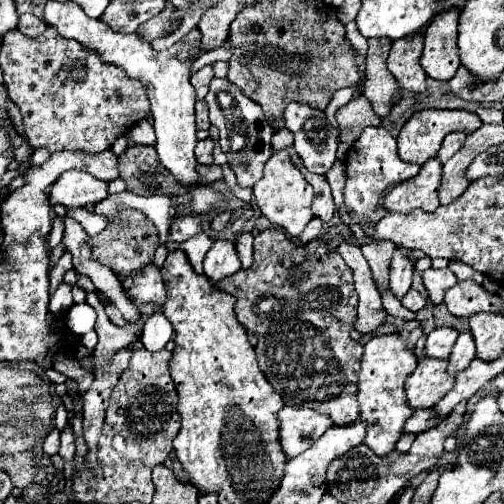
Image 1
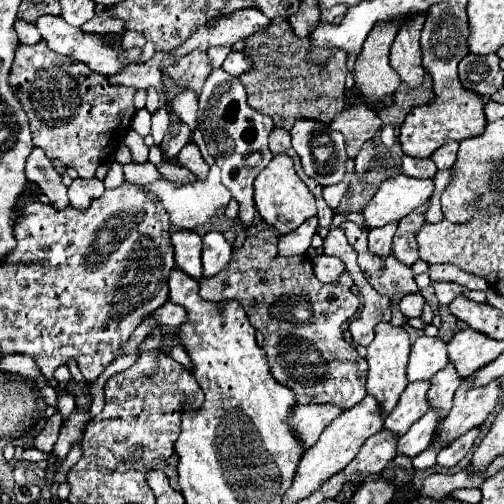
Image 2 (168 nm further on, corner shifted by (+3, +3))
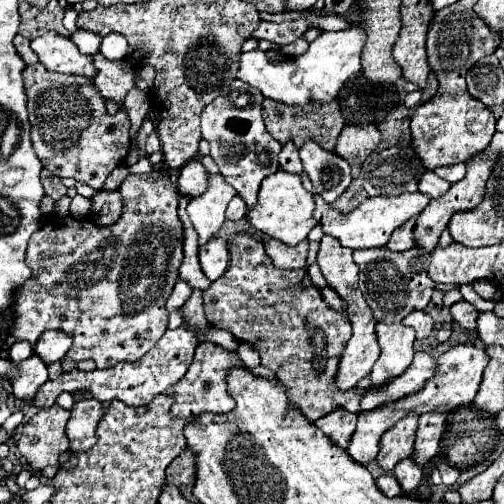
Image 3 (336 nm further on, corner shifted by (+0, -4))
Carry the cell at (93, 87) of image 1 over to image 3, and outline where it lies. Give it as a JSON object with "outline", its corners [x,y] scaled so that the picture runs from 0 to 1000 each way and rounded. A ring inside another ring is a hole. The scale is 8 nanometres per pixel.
{"outline":[[[69,125],[46,137],[46,165],[54,185],[62,276],[85,331],[113,351],[145,351],[149,359],[165,359],[185,375],[200,375],[212,347],[236,331],[256,304],[256,228],[244,216],[236,216],[228,228],[212,224],[212,196],[200,196],[200,185],[192,173],[185,173],[181,153],[121,149],[89,137],[81,125]]]}

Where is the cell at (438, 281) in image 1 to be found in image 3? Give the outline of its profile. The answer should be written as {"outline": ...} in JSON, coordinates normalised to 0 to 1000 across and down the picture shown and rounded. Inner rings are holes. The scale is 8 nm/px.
{"outline":[[[915,593],[911,601],[895,605],[891,609],[895,625],[899,625],[899,635],[907,637],[919,653],[942,653],[942,633],[946,633],[946,613],[927,601],[923,593]]]}

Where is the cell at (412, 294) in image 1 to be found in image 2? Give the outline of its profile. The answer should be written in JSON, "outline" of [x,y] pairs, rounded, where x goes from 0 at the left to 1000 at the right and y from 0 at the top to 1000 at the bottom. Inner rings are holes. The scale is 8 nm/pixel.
{"outline":[[[802,587],[794,595],[794,619],[802,623],[806,635],[813,631],[833,631],[837,627],[837,607],[841,607],[841,591],[829,587]]]}

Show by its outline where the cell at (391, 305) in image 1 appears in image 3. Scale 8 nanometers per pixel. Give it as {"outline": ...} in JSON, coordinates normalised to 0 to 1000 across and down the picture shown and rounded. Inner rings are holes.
{"outline":[[[716,494],[700,498],[700,514],[712,526],[712,573],[724,585],[740,625],[756,641],[796,641],[815,617],[843,613],[855,597],[863,562],[847,550],[851,502],[835,494],[812,494],[800,502],[780,502],[772,494]]]}

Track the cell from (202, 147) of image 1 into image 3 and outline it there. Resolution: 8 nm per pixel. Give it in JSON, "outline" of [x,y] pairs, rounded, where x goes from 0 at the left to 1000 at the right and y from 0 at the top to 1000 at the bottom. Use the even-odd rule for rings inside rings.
{"outline":[[[379,315],[375,323],[363,327],[359,335],[359,347],[355,347],[355,359],[351,359],[351,379],[359,387],[371,387],[371,391],[391,391],[399,383],[411,379],[411,339],[403,331],[403,323],[395,315]]]}

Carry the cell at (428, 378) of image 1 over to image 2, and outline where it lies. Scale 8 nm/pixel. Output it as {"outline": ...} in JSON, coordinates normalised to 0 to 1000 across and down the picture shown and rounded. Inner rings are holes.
{"outline":[[[813,758],[798,778],[786,810],[766,825],[762,849],[774,853],[782,865],[798,865],[810,849],[849,817],[853,802],[845,802],[845,778],[853,758]]]}

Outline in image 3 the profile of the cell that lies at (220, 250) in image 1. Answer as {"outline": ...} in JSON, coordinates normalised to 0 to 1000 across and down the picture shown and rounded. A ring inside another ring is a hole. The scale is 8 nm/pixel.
{"outline":[[[423,470],[415,482],[395,490],[395,518],[403,530],[403,542],[415,558],[435,554],[446,534],[454,530],[454,494],[450,478],[438,470]]]}

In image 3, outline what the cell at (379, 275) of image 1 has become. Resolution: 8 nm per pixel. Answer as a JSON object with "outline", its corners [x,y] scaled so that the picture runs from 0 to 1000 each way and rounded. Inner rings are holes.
{"outline":[[[812,435],[796,450],[788,450],[788,458],[780,458],[780,466],[776,466],[776,474],[764,490],[772,498],[808,498],[808,494],[815,494],[819,490],[819,442],[823,442],[823,435]]]}

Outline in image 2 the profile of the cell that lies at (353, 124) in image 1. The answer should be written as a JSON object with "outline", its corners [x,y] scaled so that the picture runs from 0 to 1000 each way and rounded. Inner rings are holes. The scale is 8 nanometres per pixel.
{"outline":[[[698,210],[671,226],[655,254],[679,262],[683,282],[687,282],[687,302],[702,317],[718,294],[722,282],[738,278],[742,266],[754,258],[758,242],[750,226],[726,210]]]}

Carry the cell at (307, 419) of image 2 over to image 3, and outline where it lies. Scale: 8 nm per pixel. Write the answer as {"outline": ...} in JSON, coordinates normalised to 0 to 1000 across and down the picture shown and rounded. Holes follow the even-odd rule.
{"outline":[[[669,812],[637,831],[629,831],[629,847],[657,871],[657,879],[673,883],[677,891],[688,887],[708,839],[708,819],[692,819],[685,812]]]}

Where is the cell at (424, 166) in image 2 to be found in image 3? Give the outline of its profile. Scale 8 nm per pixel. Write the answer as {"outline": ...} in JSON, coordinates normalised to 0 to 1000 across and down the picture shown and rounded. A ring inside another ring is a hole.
{"outline":[[[843,339],[843,347],[835,347],[835,355],[831,355],[831,379],[851,387],[855,395],[875,391],[891,371],[895,371],[895,363],[867,351],[859,339]]]}

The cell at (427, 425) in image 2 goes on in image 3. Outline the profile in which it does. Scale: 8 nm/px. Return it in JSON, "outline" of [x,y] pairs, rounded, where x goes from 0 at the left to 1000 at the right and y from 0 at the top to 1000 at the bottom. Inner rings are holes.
{"outline":[[[819,903],[796,911],[796,915],[784,923],[780,938],[784,938],[784,946],[788,946],[788,954],[796,958],[796,966],[800,966],[804,978],[819,974],[819,970],[835,958],[835,946],[839,946],[835,927],[827,927],[827,919],[819,915]]]}

